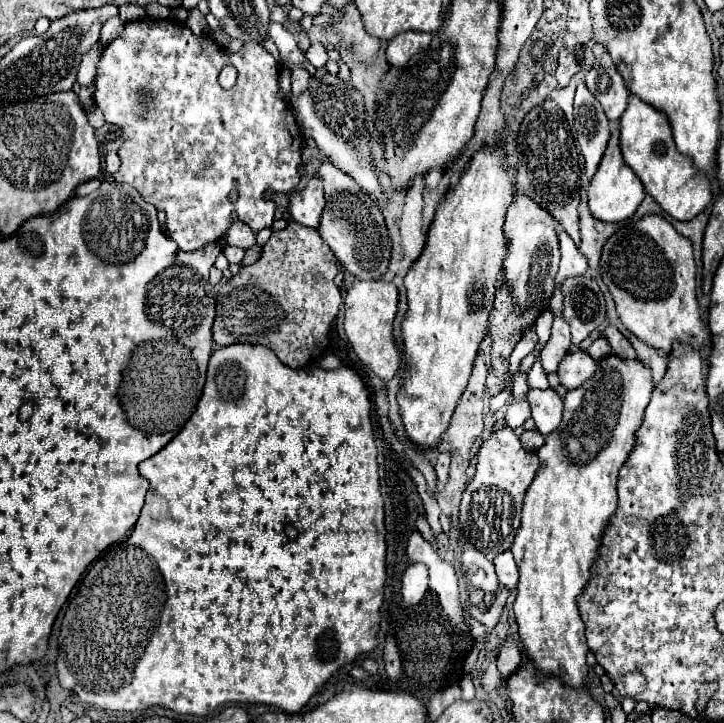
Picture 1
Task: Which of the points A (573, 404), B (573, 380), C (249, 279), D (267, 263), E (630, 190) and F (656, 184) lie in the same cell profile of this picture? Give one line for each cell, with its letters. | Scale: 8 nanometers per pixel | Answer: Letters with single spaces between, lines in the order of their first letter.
A
B
C D
E
F

